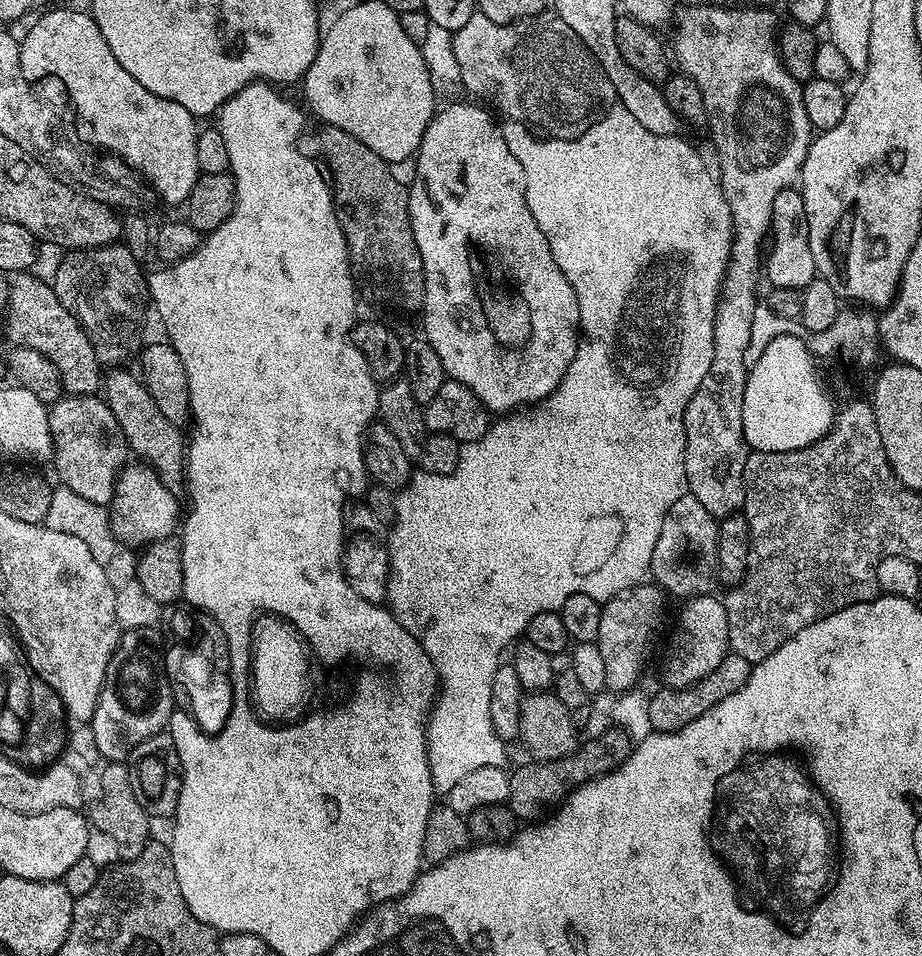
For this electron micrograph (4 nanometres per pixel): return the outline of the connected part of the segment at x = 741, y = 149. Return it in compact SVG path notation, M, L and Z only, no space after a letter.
M685 6L679 9L674 20L676 33L670 40L670 52L683 75L689 76L702 90L702 102L708 115L707 131L712 131L712 144L720 159L718 179L730 206L732 219L732 250L728 269L720 287L720 301L714 320L714 362L702 386L694 390L694 398L686 406L684 429L686 430L686 454L683 466L689 495L697 498L706 512L717 520L735 515L744 504L744 476L746 458L750 451L742 430L742 398L746 394L746 378L750 361L748 347L754 322L756 283L762 280L762 253L772 227L774 197L784 188L797 183L802 166L806 162L808 147L814 139L814 129L806 114L806 102L801 81L795 80L780 60L778 47L778 23L764 8L739 8L733 6Z

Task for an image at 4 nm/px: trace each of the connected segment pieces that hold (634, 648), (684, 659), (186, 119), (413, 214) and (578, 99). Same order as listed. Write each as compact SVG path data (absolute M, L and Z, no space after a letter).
M643 582L628 588L602 604L602 622L598 626L596 645L602 650L606 666L606 689L609 693L631 692L648 664L656 631L664 620L665 593L655 583Z
M714 594L691 597L678 620L670 653L664 662L663 683L670 688L685 688L710 674L722 658L729 655L729 622L723 601Z
M56 8L47 12L37 24L35 21L29 27L26 38L20 41L22 74L30 82L53 76L76 92L77 98L92 111L92 128L96 131L93 142L117 152L134 171L141 172L166 203L183 205L202 174L196 145L197 117L192 116L186 106L158 98L158 94L150 94L142 82L134 82L134 78L118 66L118 58L110 54L102 30L98 30L87 11Z
M476 102L468 103L472 104L452 104L449 108L441 107L433 115L432 120L426 126L426 134L422 138L420 149L416 151L414 157L416 162L414 182L412 187L407 189L410 226L414 230L414 242L418 246L418 254L422 254L422 266L424 267L422 317L424 316L425 333L423 332L423 335L428 344L434 346L434 354L442 358L442 366L447 379L457 380L462 386L468 387L489 413L512 414L517 410L527 409L533 404L539 404L562 382L570 362L574 362L576 347L580 345L582 335L580 311L574 286L570 286L570 282L566 282L566 274L558 270L558 262L554 262L554 254L550 254L550 242L546 242L546 234L542 234L534 214L530 214L530 206L526 202L524 171L518 158L510 154L501 125L499 123L496 125L492 121L491 111L488 113L486 109L479 108L479 106L484 106Z
M479 14L472 16L470 22L453 35L452 58L459 83L464 83L465 90L472 95L469 97L493 100L495 111L508 116L504 118L554 140L575 138L590 130L590 126L597 124L617 103L614 86L610 86L610 78L606 78L602 66L598 66L574 30L554 14L527 16L513 24L490 22L490 18Z

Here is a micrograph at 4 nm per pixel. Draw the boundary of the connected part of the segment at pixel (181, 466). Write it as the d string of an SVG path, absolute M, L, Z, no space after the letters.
M116 366L112 372L103 377L102 399L110 406L114 418L118 418L118 426L128 443L129 453L136 453L149 467L155 470L159 481L166 490L181 497L186 490L186 436L158 406L154 406L154 398L146 390L144 381L135 371L124 372L123 367Z

